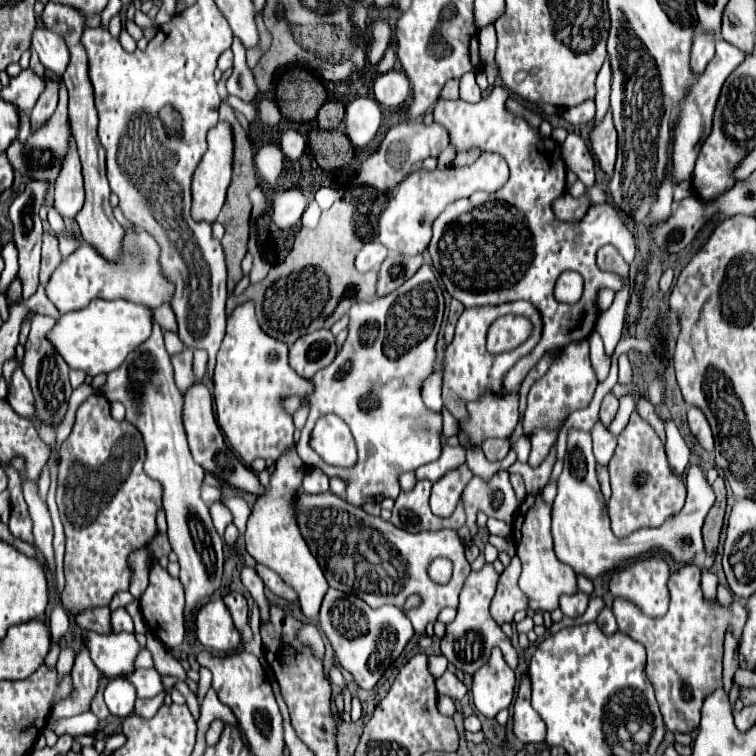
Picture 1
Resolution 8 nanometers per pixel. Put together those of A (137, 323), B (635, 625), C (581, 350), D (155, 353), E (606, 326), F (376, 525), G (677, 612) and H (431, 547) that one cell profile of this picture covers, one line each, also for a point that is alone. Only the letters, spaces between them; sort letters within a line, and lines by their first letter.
A
B G
C
D
E
F H

